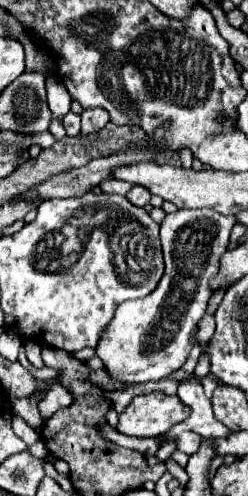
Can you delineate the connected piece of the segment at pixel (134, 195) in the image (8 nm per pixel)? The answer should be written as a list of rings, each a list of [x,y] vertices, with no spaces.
[[[134,185],[128,193],[126,193],[126,199],[132,203],[132,205],[136,205],[136,207],[144,207],[148,201],[150,201],[150,193],[148,191],[144,191],[144,187],[140,187],[140,185]]]

